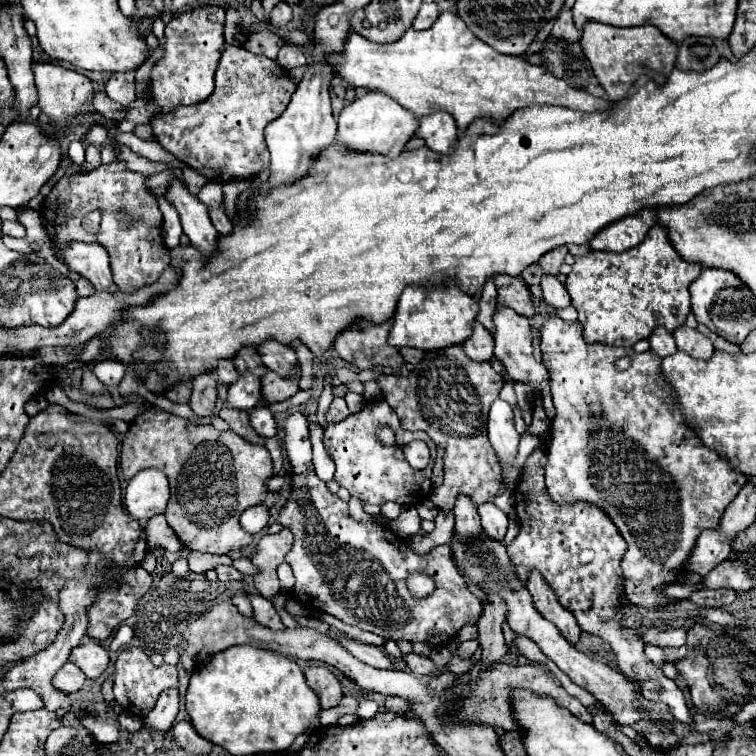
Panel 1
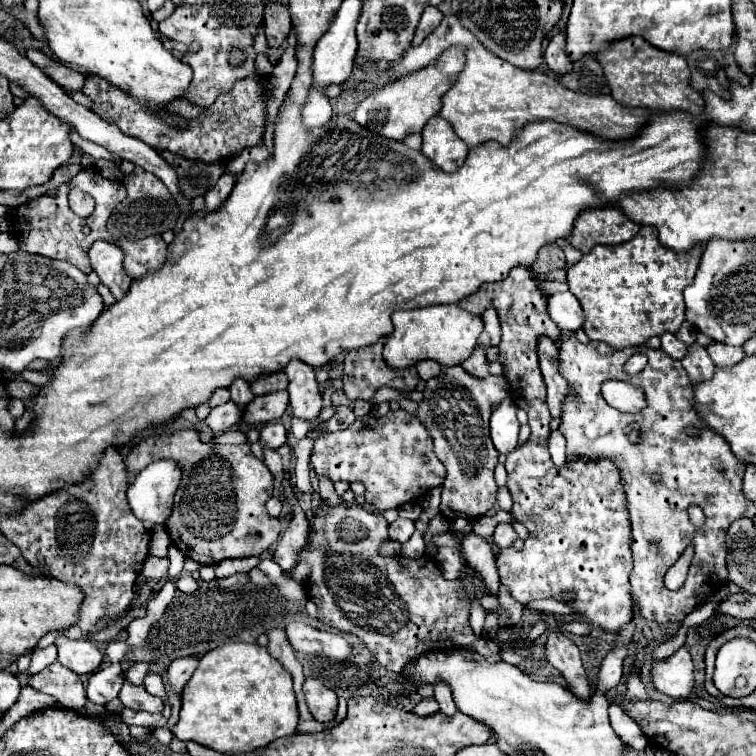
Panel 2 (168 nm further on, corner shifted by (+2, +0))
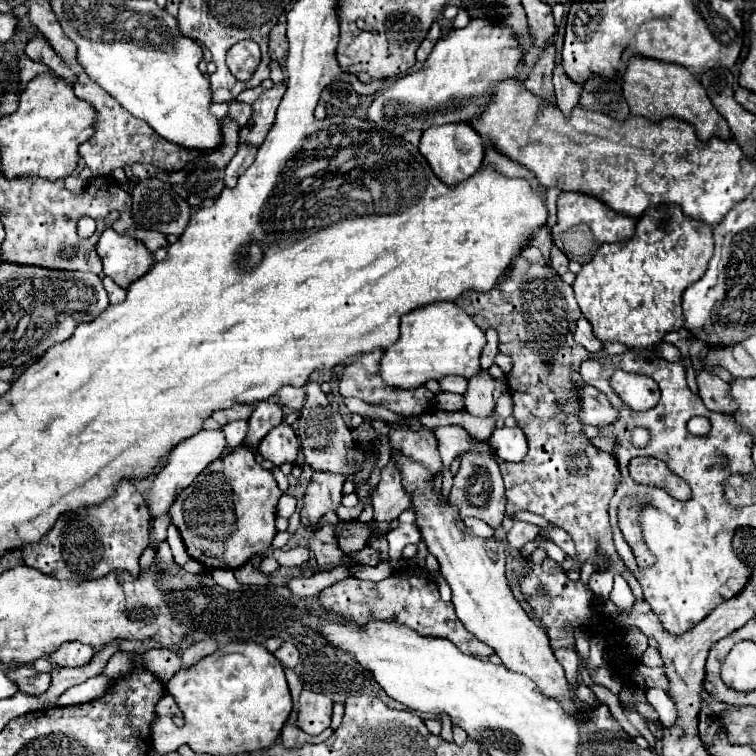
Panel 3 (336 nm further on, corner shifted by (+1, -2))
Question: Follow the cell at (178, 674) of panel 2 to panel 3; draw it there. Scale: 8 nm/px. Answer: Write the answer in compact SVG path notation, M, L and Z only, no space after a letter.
M212 638L202 640L202 642L194 644L194 646L190 646L190 648L182 654L182 668L190 668L190 666L194 666L196 662L200 662L202 658L206 658L206 656L212 654L214 650L216 650L216 642L214 642Z

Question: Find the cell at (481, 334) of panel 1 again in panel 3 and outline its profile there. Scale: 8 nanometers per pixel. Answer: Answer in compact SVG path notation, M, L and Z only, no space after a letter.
M480 370L472 378L468 378L468 388L464 394L464 404L468 414L472 416L490 416L496 400L506 390L506 384L492 378L490 372Z

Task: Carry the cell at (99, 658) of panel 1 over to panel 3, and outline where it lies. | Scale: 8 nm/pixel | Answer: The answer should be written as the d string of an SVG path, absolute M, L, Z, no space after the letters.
M64 642L52 656L50 660L56 662L58 666L84 666L92 660L94 650L82 642Z

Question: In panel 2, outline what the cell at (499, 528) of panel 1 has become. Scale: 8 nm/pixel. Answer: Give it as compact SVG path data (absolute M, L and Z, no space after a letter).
M499 524L499 526L495 528L495 534L493 534L493 540L495 540L495 544L497 544L499 548L509 548L509 546L513 546L513 542L515 542L517 538L519 538L519 536L517 536L517 532L513 530L511 524Z

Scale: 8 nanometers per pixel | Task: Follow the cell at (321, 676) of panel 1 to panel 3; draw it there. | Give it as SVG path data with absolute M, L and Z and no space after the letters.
M302 690L300 694L300 714L298 726L308 734L320 734L330 726L332 700L320 692Z

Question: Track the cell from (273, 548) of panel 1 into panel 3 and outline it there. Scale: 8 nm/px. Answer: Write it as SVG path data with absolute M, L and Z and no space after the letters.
M326 524L324 532L312 532L312 536L308 538L308 548L316 554L316 562L320 568L340 564L342 552L338 550L336 534L330 524Z

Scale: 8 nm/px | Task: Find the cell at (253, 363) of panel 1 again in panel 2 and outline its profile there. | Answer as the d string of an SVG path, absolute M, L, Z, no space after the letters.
M277 372L277 374L259 376L255 382L251 382L251 390L255 396L261 396L261 394L277 392L277 390L287 390L287 384L289 380L285 378L285 372Z

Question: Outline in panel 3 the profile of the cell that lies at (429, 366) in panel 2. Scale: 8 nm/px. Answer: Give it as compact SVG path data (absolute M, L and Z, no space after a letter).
M444 376L438 380L438 384L444 392L456 392L456 394L466 392L466 378L460 378L460 376Z

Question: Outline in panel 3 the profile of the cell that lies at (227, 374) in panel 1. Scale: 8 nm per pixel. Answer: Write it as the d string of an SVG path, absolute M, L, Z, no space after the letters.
M234 420L234 422L228 422L224 426L224 436L226 436L226 444L228 448L236 448L242 444L244 436L246 436L246 430L248 430L248 420Z

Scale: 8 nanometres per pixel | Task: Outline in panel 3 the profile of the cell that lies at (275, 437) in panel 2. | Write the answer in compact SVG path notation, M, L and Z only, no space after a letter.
M282 422L276 428L272 428L270 434L266 434L258 446L258 452L262 458L270 460L272 464L280 466L284 462L294 462L298 454L298 438L294 430Z

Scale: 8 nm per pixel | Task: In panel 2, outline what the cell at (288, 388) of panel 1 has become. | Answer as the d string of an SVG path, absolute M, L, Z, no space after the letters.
M275 392L275 394L265 394L265 396L257 396L245 410L243 420L247 424L265 424L271 420L279 420L289 404L289 394L283 392Z

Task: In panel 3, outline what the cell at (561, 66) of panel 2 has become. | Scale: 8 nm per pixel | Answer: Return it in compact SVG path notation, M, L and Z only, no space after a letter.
M556 64L554 68L554 94L556 94L556 104L562 108L562 112L568 116L570 110L578 104L578 96L582 92L580 84L574 84L562 70L562 64Z

